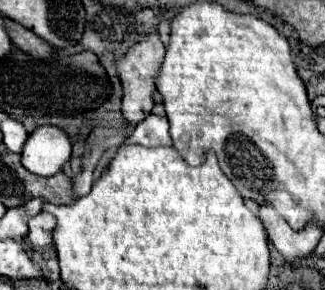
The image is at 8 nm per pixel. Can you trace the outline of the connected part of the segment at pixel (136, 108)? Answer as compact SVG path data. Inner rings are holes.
M150 29L142 41L134 43L134 47L130 47L126 51L126 55L120 55L116 59L116 71L118 71L118 77L120 77L120 83L122 83L122 115L126 121L130 123L140 123L150 111L152 111L152 93L156 89L154 85L154 79L158 75L158 67L164 59L164 45L160 41L160 35L156 29Z

